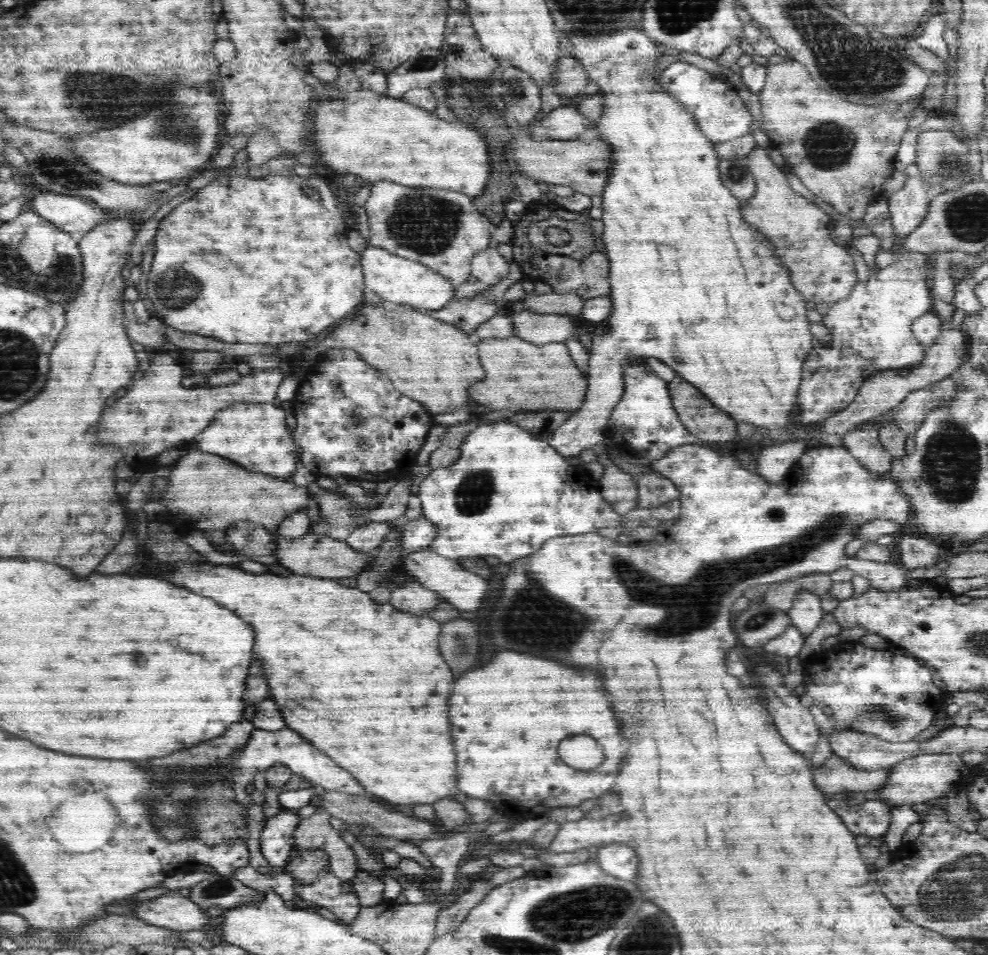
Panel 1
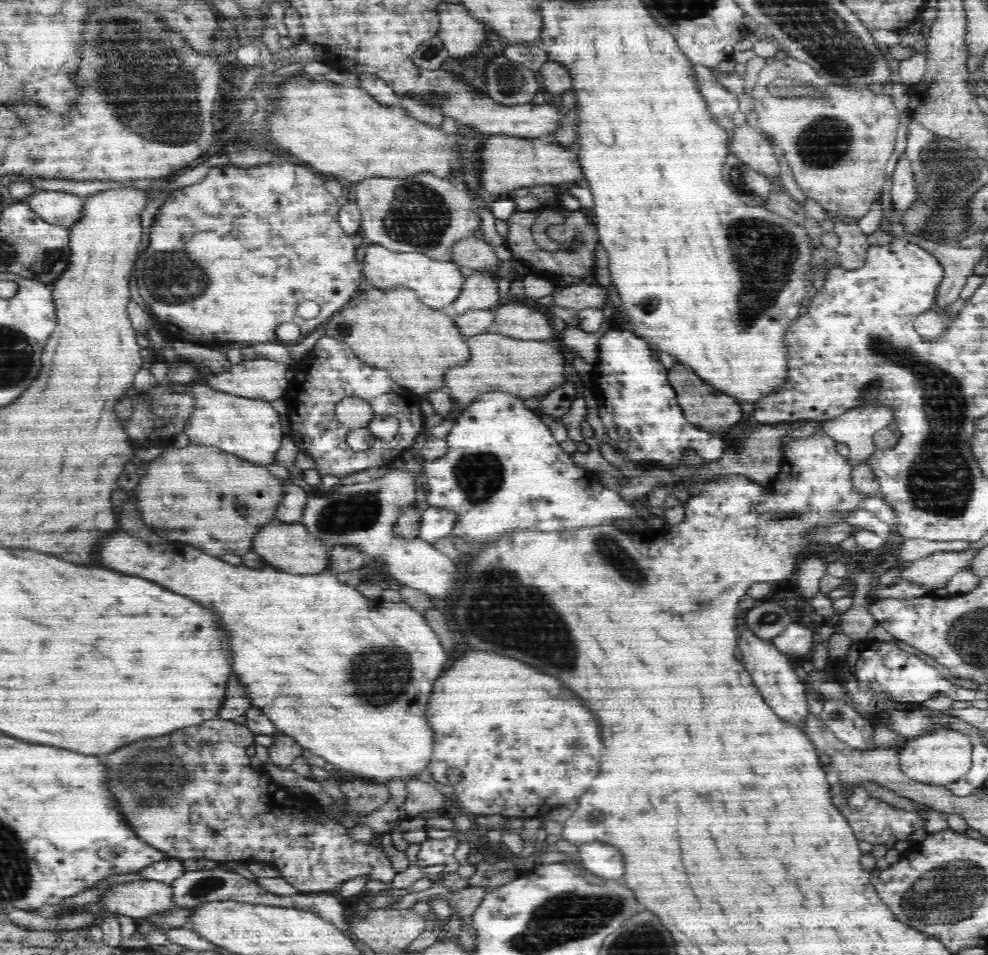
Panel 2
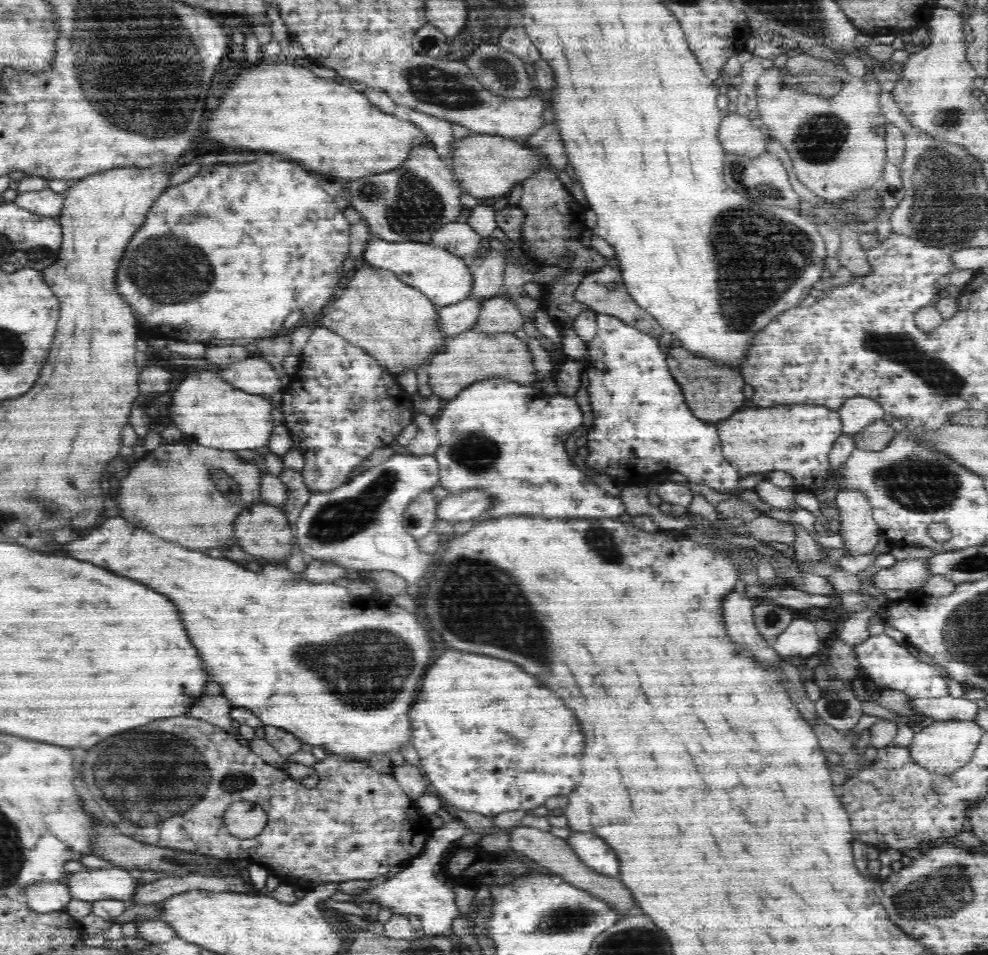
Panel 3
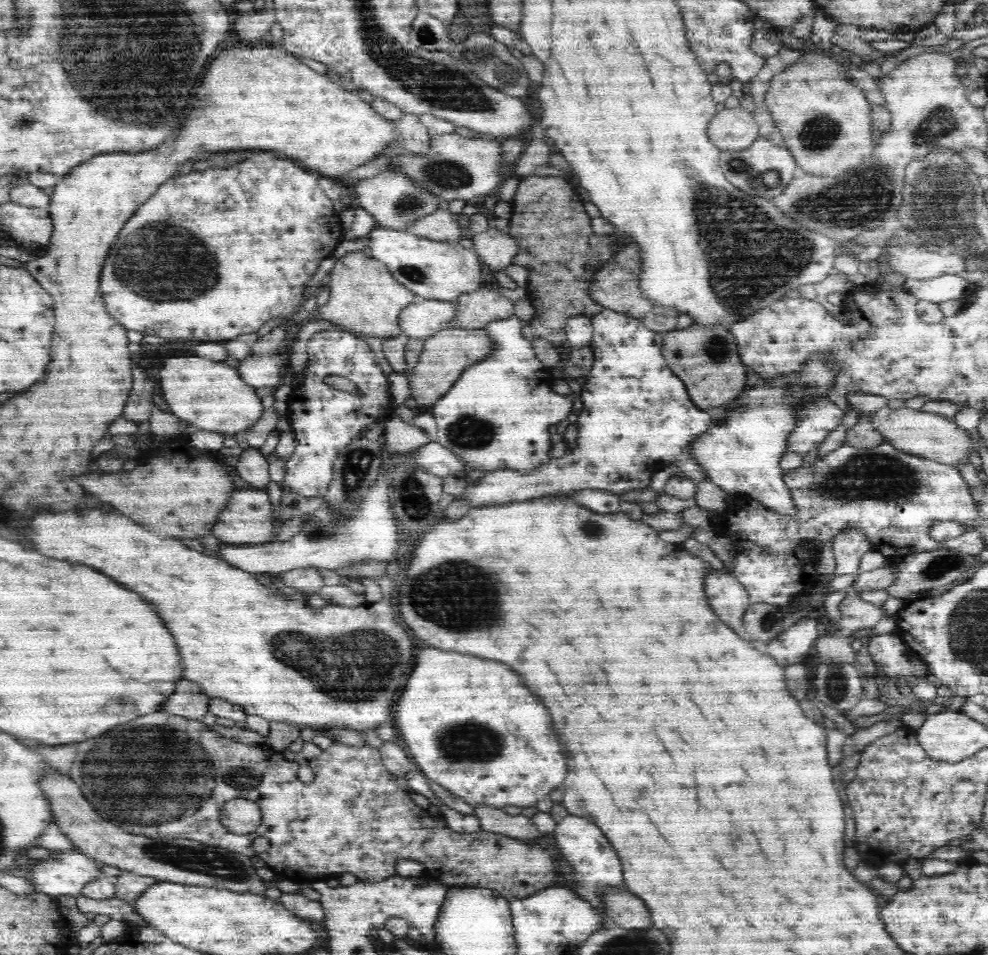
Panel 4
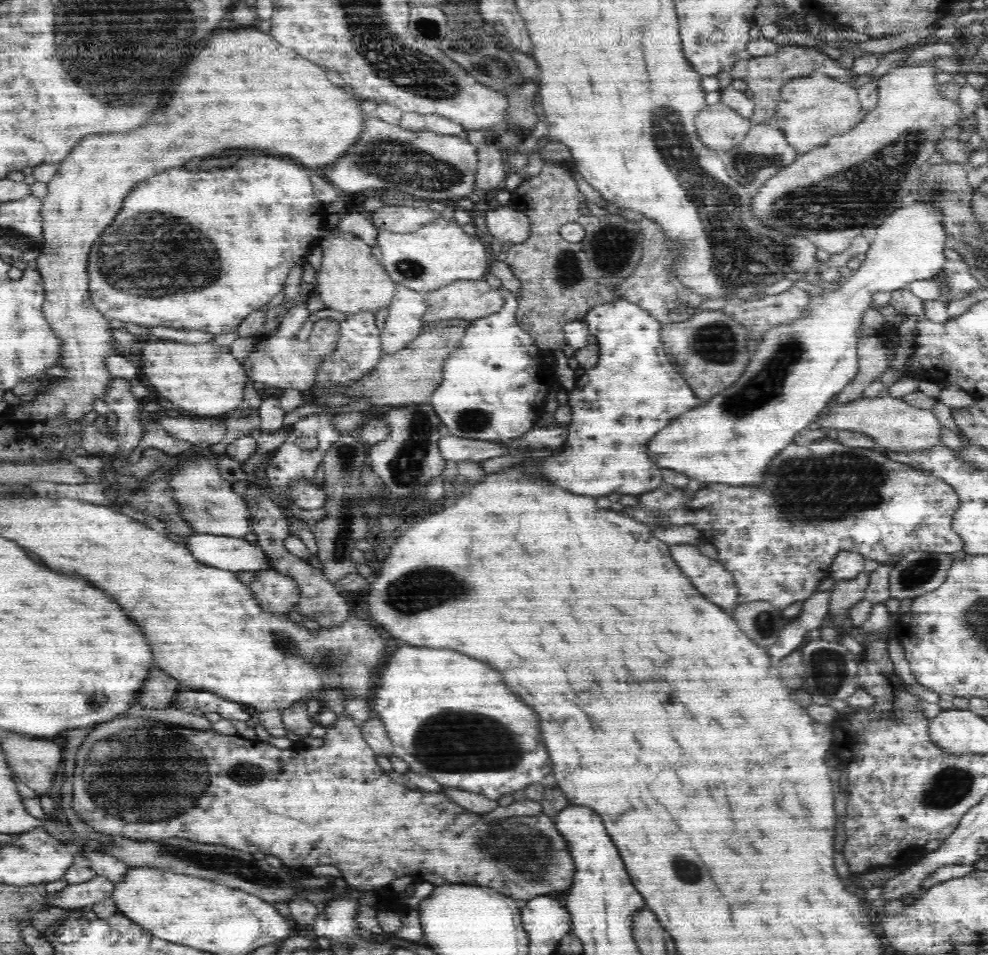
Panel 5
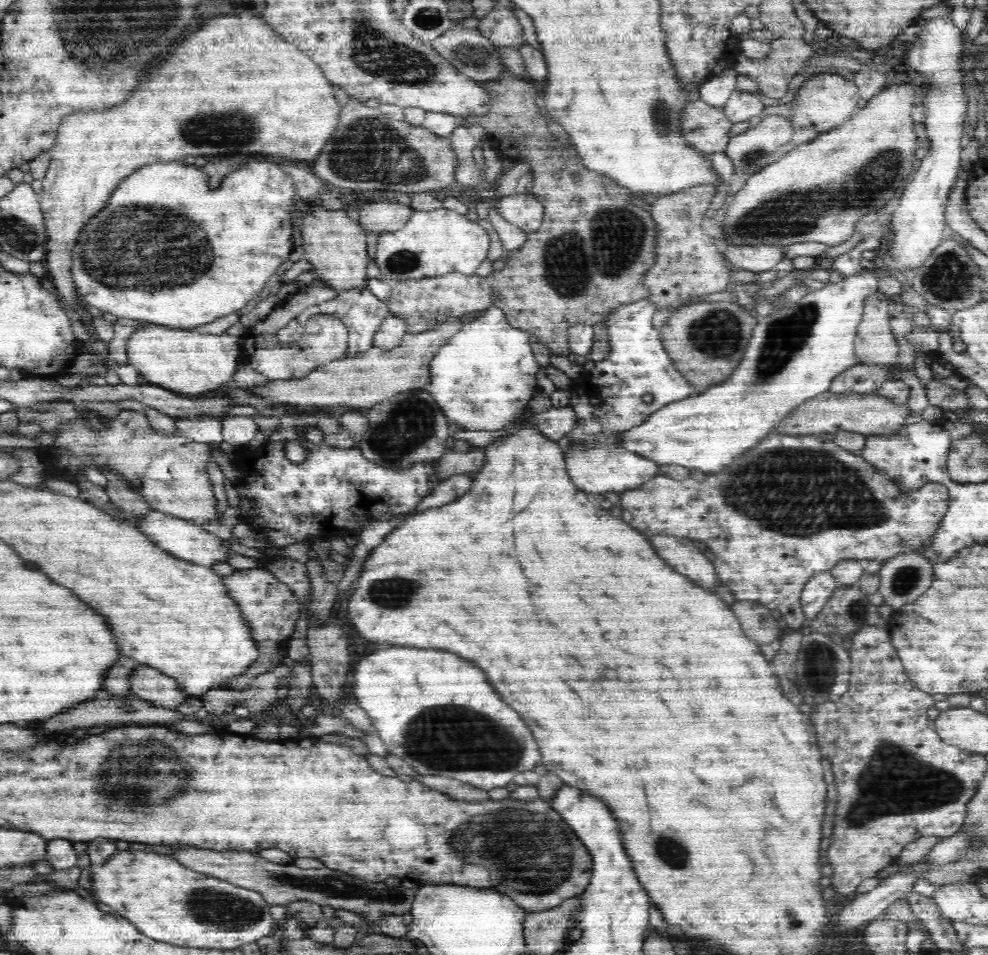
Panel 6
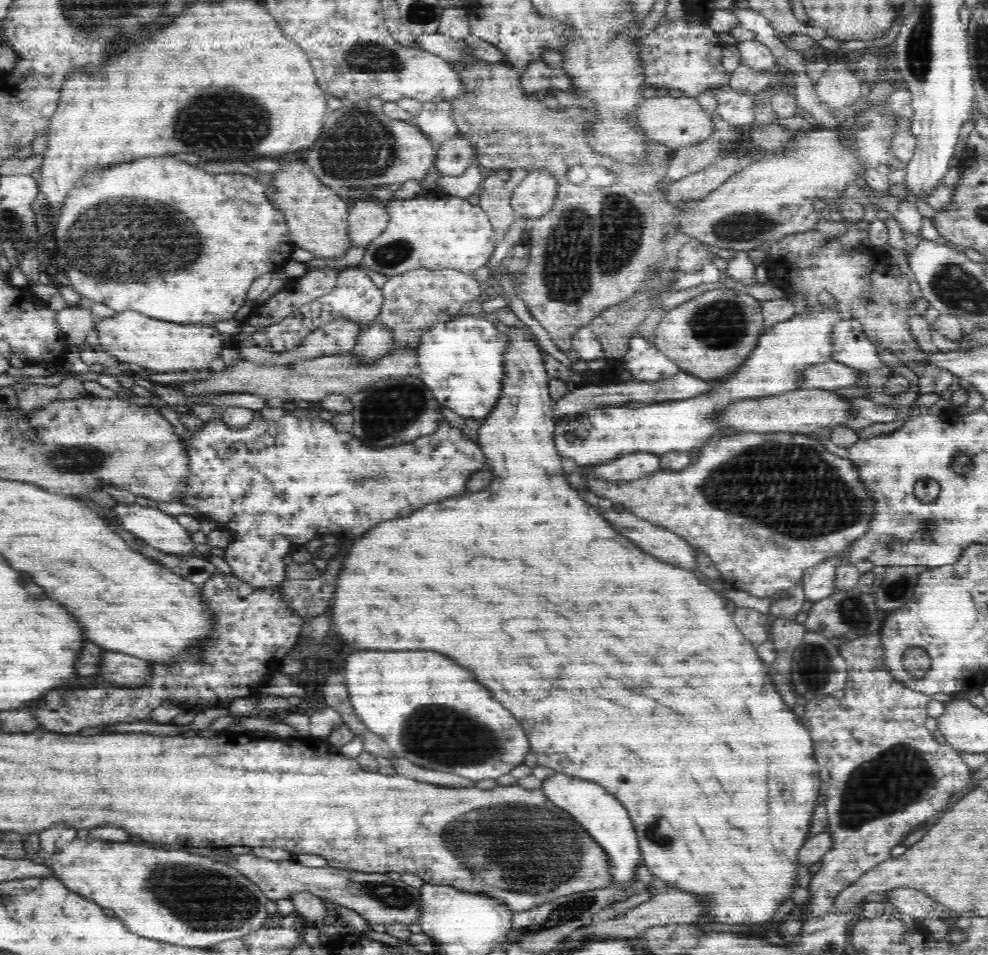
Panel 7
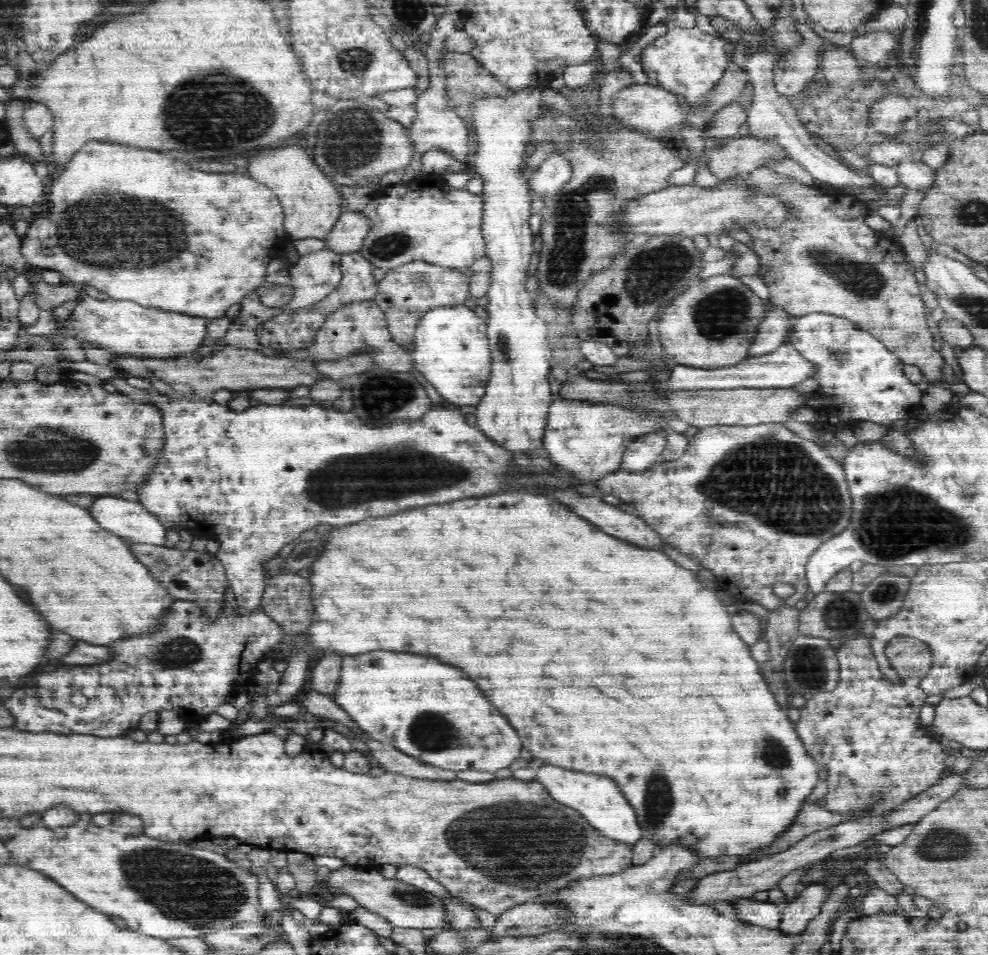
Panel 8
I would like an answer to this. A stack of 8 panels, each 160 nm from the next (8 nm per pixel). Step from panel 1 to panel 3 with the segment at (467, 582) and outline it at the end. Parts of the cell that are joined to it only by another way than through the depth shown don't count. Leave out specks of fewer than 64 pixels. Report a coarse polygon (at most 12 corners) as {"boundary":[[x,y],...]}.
{"boundary":[[394,453],[326,494],[294,532],[307,562],[391,570],[432,556],[403,526],[440,484],[435,453]]}

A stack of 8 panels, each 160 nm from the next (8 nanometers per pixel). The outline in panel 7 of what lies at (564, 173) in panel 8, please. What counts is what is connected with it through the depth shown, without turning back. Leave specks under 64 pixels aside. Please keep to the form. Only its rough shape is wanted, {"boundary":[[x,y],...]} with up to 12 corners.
{"boundary":[[545,166],[530,170],[512,193],[516,216],[552,211],[559,180]]}

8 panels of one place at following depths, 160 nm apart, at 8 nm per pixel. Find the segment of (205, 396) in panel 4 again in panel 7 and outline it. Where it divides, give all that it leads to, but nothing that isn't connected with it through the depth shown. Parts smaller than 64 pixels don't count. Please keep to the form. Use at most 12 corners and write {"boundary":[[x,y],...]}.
{"boundary":[[133,308],[94,319],[100,348],[160,373],[208,368],[212,324]]}

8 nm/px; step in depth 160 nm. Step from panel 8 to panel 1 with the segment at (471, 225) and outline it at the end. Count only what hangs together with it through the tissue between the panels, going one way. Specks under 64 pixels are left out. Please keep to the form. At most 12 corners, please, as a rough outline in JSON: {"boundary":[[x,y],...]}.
{"boundary":[[369,245],[366,290],[386,302],[438,310],[452,280],[422,262]]}

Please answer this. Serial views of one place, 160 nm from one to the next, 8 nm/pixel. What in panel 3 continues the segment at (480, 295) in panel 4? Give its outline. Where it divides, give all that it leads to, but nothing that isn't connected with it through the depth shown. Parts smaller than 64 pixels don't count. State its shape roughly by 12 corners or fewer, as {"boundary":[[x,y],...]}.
{"boundary":[[503,293],[480,299],[475,333],[514,332],[524,317]]}

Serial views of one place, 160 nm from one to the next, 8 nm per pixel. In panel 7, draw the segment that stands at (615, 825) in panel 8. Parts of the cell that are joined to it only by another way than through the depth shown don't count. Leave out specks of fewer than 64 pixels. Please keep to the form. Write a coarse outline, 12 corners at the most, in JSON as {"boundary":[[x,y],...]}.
{"boundary":[[552,772],[541,789],[636,879],[641,844],[628,810],[600,784]]}

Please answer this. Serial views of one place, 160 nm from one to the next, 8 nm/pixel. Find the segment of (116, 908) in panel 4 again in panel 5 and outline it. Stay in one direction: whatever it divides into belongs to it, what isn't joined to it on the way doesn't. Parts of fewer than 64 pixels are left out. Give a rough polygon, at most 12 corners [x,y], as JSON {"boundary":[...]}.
{"boundary":[[92,873],[68,882],[57,894],[44,894],[48,906],[88,909],[110,897],[113,881]]}

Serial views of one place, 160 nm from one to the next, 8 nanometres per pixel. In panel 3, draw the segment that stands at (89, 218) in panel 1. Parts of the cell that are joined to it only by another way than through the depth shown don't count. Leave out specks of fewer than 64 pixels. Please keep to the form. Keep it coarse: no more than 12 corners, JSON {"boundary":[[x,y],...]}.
{"boundary":[[52,189],[18,192],[18,207],[56,218],[63,206]]}

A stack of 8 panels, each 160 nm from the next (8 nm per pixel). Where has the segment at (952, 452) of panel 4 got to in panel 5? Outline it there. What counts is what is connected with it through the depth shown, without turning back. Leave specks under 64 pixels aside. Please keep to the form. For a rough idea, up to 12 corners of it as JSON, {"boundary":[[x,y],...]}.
{"boundary":[[902,398],[835,401],[819,429],[854,431],[878,447],[926,448],[939,440],[931,409]]}

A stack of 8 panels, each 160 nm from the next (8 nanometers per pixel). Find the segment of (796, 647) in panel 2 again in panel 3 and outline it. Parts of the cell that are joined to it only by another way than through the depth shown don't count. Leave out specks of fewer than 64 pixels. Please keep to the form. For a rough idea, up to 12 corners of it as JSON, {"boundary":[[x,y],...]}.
{"boundary":[[794,619],[768,640],[780,661],[820,650],[814,621]]}

